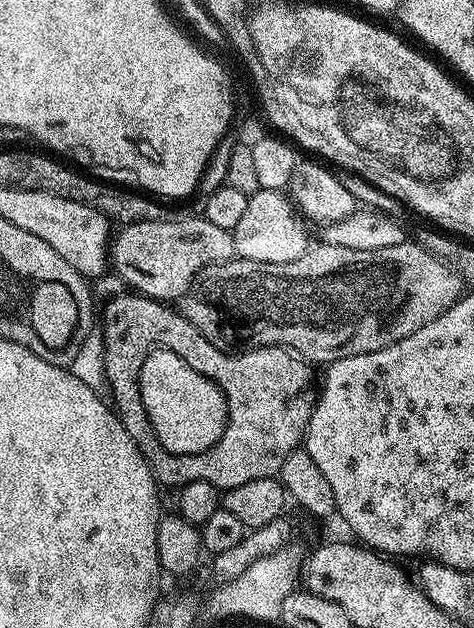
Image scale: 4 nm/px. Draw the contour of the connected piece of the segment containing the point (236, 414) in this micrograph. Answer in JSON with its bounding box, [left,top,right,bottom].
[103,293,315,492]

